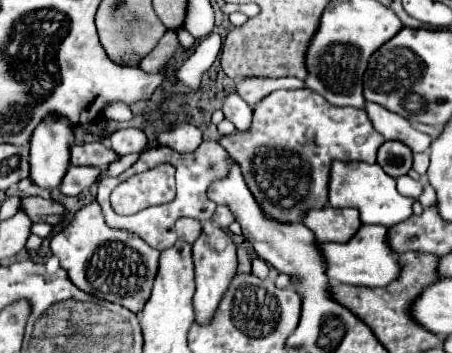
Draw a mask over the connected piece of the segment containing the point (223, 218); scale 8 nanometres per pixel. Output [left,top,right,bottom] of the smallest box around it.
[213,206,235,228]

